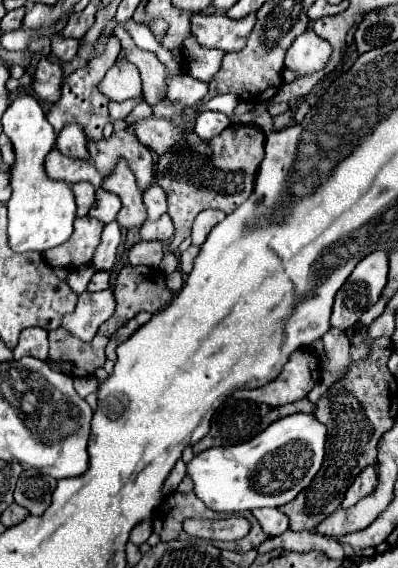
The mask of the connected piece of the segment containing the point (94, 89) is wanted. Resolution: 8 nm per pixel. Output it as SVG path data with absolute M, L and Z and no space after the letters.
M109 35L105 53L99 55L99 57L95 57L95 59L91 59L91 61L87 63L87 67L73 71L73 73L65 79L61 99L51 107L51 111L49 111L49 115L47 115L49 123L55 127L55 133L59 133L59 131L63 129L63 125L67 125L67 123L79 123L79 125L85 129L85 135L87 135L91 141L103 139L103 127L105 127L107 121L109 121L109 113L107 113L107 103L109 103L109 99L99 91L97 85L101 83L101 79L103 79L103 75L109 71L109 67L117 61L119 51L121 51L119 39L117 39L115 35Z

